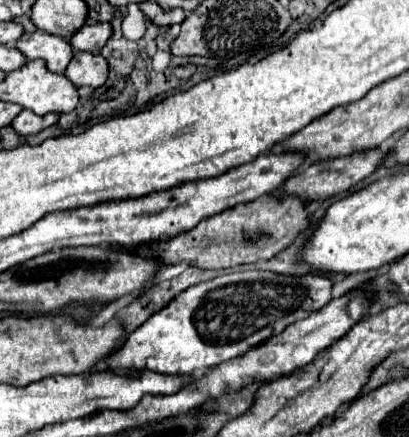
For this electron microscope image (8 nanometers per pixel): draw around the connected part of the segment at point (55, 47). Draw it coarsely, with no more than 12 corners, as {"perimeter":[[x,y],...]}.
{"perimeter":[[39,29],[25,33],[17,49],[27,59],[43,59],[63,73],[73,57],[65,37]]}

